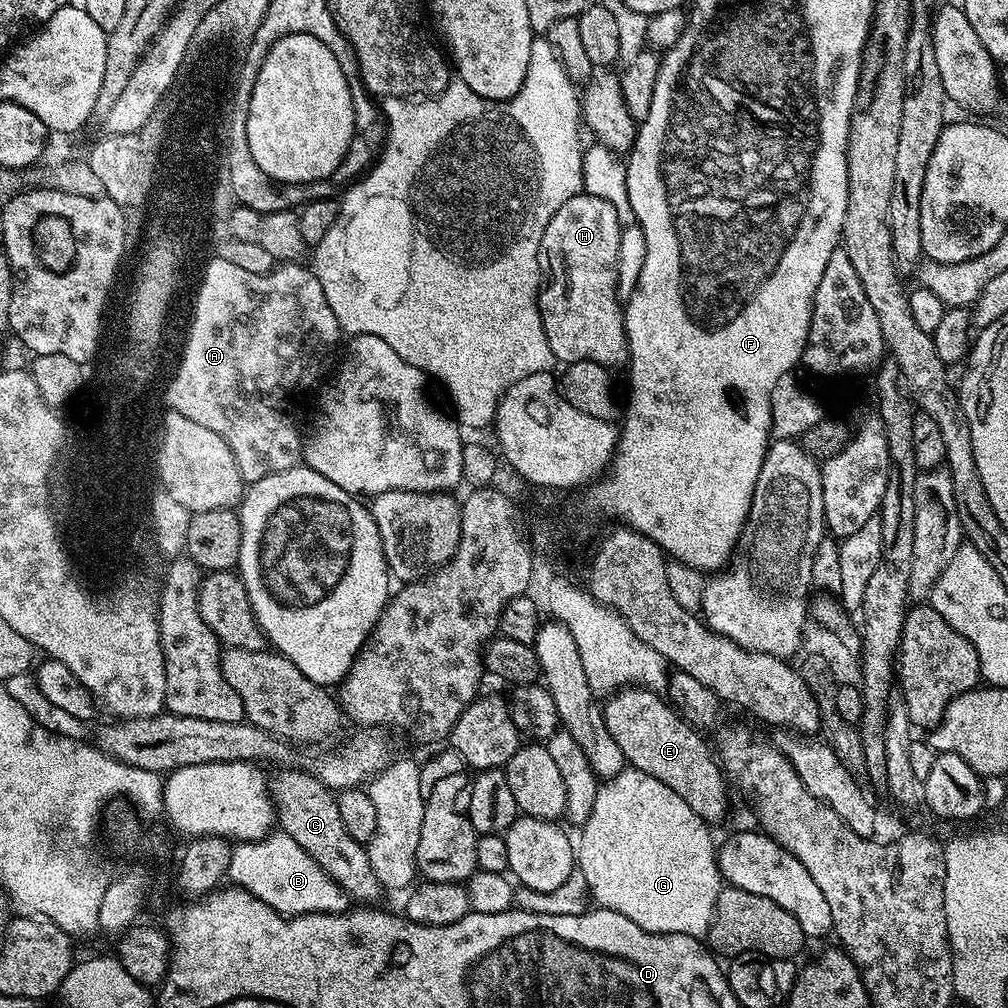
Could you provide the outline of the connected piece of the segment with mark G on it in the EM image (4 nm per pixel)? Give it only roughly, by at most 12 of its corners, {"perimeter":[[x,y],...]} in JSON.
{"perimeter":[[625,766],[599,785],[578,870],[599,907],[704,938],[712,832]]}

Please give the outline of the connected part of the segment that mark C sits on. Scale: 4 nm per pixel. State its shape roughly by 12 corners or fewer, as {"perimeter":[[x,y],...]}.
{"perimeter":[[280,772],[279,831],[347,895],[377,901],[367,849],[319,775]]}

